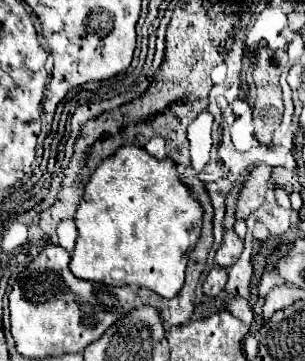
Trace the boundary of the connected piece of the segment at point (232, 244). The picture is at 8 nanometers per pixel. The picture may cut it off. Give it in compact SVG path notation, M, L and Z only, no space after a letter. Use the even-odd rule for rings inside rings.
M228 230L228 232L224 234L222 246L218 248L218 252L216 252L216 258L214 258L214 260L216 260L216 264L218 264L218 266L230 268L230 266L240 258L242 250L244 250L244 242L236 236L236 232L234 232L234 230Z

